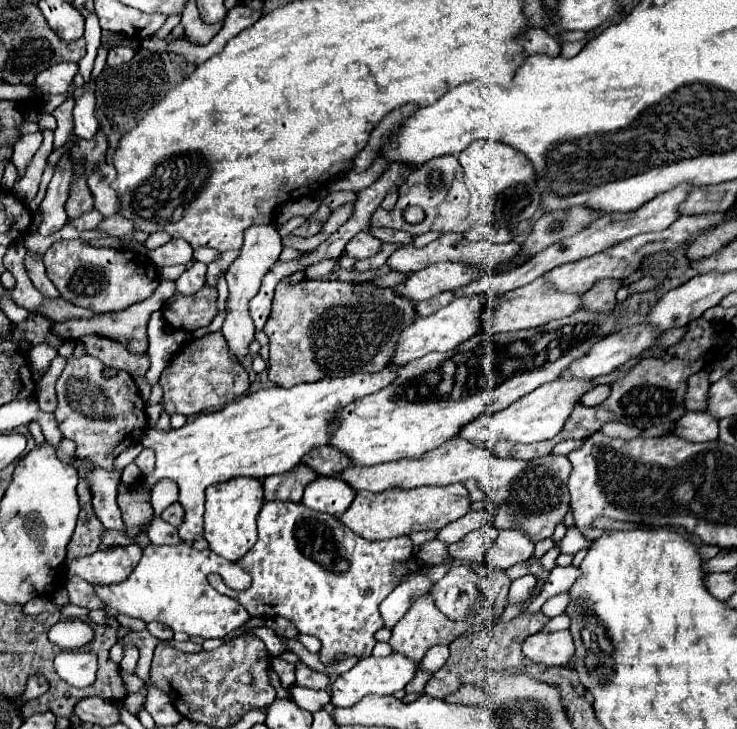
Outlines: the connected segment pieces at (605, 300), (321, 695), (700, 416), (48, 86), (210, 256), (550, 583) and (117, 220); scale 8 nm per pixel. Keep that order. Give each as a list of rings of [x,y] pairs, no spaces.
[[[607,278],[607,282],[595,282],[595,286],[583,294],[583,308],[587,310],[613,310],[617,304],[617,290],[621,288],[623,282],[611,282],[611,278]]]
[[[293,686],[293,702],[307,710],[307,712],[317,712],[321,710],[325,704],[329,704],[329,694],[325,690],[311,690],[311,688],[299,688],[299,686]]]
[[[687,412],[673,424],[675,436],[689,442],[711,442],[719,434],[719,420],[707,412]]]
[[[61,62],[61,64],[55,64],[55,66],[47,68],[45,72],[37,74],[33,84],[39,86],[47,94],[65,94],[75,74],[77,74],[77,64]]]
[[[199,246],[199,248],[195,248],[193,258],[199,260],[199,262],[203,262],[203,264],[211,264],[211,262],[215,262],[215,258],[219,258],[219,254],[221,252],[217,252],[217,250],[211,250],[207,246]]]
[[[555,566],[551,570],[551,574],[549,574],[549,578],[547,578],[543,590],[541,590],[541,594],[525,608],[525,612],[537,612],[543,606],[545,600],[549,600],[549,598],[553,598],[553,596],[557,596],[561,592],[567,592],[567,588],[573,586],[573,582],[577,580],[577,576],[579,576],[579,572],[577,572],[575,566],[565,566],[565,568]]]
[[[115,214],[115,216],[109,216],[105,218],[101,224],[99,224],[99,230],[105,230],[109,232],[111,236],[117,236],[117,238],[123,238],[127,234],[135,234],[135,228],[131,222],[127,222],[127,218]]]

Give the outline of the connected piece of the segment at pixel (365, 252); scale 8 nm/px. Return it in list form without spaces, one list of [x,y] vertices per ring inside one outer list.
[[[363,230],[355,238],[351,238],[351,242],[347,242],[345,254],[355,260],[363,260],[369,256],[375,256],[379,252],[379,246],[381,246],[381,240],[377,240],[367,230]]]

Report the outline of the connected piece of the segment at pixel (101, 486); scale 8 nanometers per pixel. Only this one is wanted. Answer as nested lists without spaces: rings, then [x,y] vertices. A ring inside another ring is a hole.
[[[129,448],[123,452],[123,456],[119,458],[119,462],[115,464],[115,472],[105,472],[101,468],[93,468],[91,464],[85,464],[81,460],[77,460],[77,472],[79,476],[87,478],[91,482],[91,492],[93,492],[93,508],[95,514],[99,516],[99,520],[103,522],[105,528],[109,530],[117,530],[123,536],[127,536],[125,524],[121,520],[119,514],[119,506],[115,502],[117,496],[117,484],[121,478],[121,470],[135,460],[135,456],[141,452],[143,448]]]

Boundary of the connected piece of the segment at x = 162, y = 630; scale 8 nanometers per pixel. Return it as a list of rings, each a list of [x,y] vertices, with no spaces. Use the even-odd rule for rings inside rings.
[[[149,622],[147,623],[147,630],[156,638],[160,640],[170,640],[173,638],[173,631],[158,622]]]

